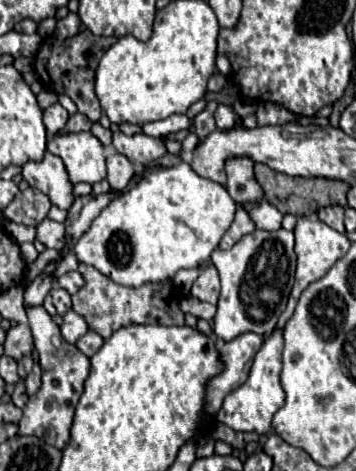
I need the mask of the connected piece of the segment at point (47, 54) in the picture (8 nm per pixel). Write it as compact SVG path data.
M83 30L81 34L69 38L69 40L57 40L57 38L45 38L41 50L37 52L33 60L33 70L43 84L43 88L53 90L55 94L67 94L79 108L81 114L89 116L93 122L101 116L101 106L95 96L95 70L101 60L101 56L107 52L107 48L113 44L113 38L95 36L89 30Z

